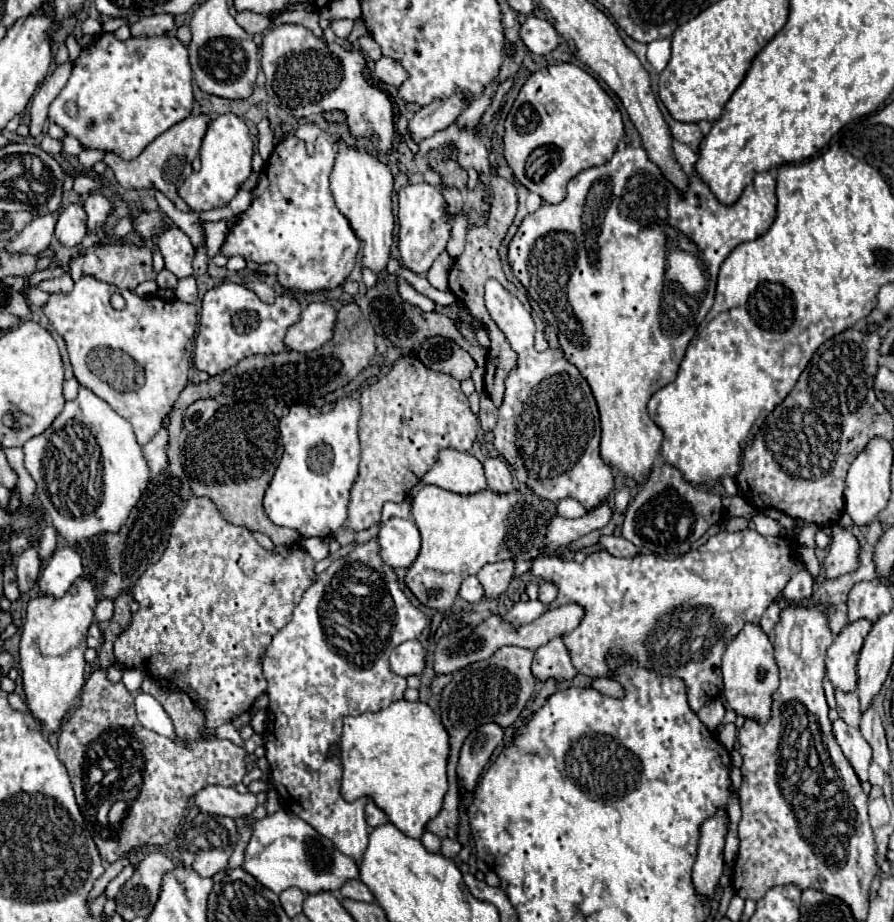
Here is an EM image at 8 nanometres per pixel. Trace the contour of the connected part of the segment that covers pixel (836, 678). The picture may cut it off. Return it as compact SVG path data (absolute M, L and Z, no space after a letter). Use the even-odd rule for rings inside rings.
M865 619L849 623L827 649L825 667L835 689L843 693L857 691L857 653L861 653L861 645L869 631L871 623Z

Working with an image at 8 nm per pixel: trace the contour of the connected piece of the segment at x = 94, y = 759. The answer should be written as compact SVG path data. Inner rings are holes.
M103 669L93 671L93 675L87 679L87 683L83 685L79 707L59 729L59 759L69 771L77 805L85 817L85 827L91 831L91 837L105 863L117 861L133 845L139 843L149 843L157 847L167 845L175 837L175 831L185 817L189 799L209 785L235 787L237 783L241 783L247 773L243 761L246 754L253 753L257 747L264 745L265 737L254 733L244 747L227 739L189 741L189 747L181 747L177 745L177 741L145 729L137 721L133 695L125 689L123 681L107 681Z

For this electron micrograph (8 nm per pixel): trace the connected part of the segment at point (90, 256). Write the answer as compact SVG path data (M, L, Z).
M105 245L105 247L89 247L85 255L77 257L71 265L71 277L73 281L79 281L85 275L97 277L99 281L105 281L109 285L117 285L119 289L129 289L133 291L139 283L143 281L153 281L157 273L153 271L151 265L151 251L147 247L139 245Z

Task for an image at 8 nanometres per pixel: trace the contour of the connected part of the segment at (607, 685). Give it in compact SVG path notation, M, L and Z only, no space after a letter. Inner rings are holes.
M607 677L591 681L587 687L589 687L589 689L597 689L597 691L601 691L601 693L605 693L605 695L623 697L623 689L621 689L621 685L619 685L617 681L611 681L611 679L607 679Z

